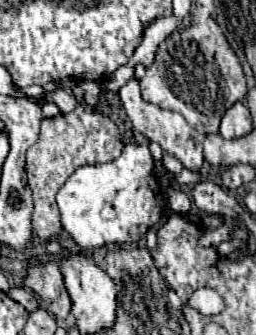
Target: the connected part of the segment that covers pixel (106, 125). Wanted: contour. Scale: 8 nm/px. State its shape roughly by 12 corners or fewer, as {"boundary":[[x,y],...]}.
{"boundary":[[79,104],[46,118],[27,150],[33,230],[59,236],[57,190],[115,160],[115,122]]}

